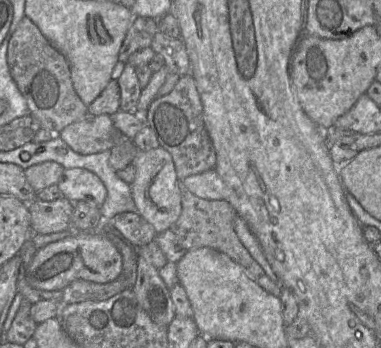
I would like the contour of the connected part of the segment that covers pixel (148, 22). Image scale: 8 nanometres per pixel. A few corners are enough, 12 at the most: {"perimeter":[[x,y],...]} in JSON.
{"perimeter":[[134,19],[120,48],[112,79],[131,54],[151,47],[158,20]]}

